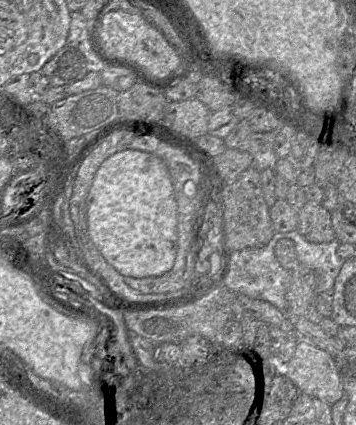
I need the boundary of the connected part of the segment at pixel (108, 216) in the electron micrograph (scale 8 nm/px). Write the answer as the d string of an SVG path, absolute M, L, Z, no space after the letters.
M124 149L105 159L98 168L87 196L88 234L93 244L123 276L161 276L172 269L177 255L177 203L164 161L146 151Z

